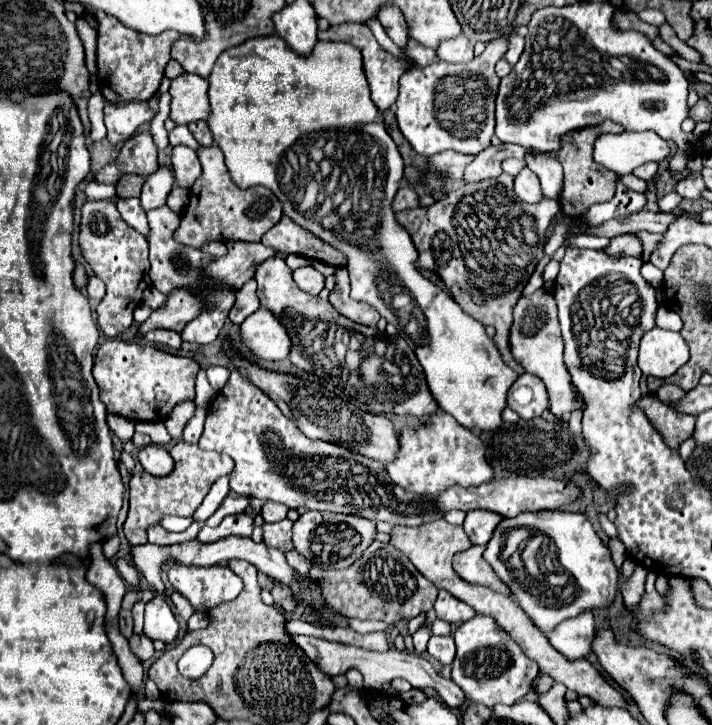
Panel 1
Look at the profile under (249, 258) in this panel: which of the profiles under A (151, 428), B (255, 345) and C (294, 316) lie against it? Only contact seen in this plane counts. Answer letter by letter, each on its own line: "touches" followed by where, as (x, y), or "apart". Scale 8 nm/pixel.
A: apart
B: apart
C: touches (263, 262)

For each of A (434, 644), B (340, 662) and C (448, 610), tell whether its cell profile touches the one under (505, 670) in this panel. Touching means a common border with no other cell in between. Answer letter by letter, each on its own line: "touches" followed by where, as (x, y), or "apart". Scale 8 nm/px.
A: touches (456, 649)
B: touches (460, 688)
C: touches (468, 619)

